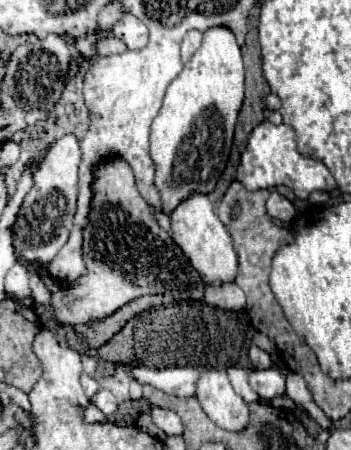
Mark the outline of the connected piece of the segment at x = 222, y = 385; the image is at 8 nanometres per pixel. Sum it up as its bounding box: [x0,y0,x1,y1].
[196,371,250,431]

